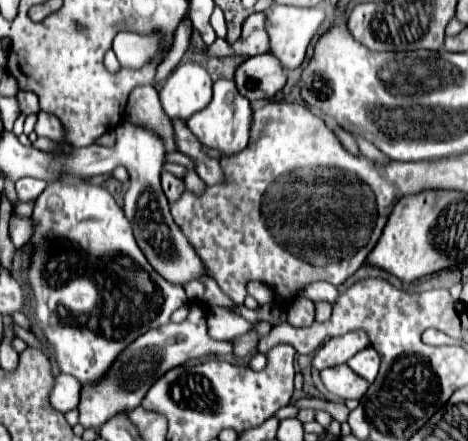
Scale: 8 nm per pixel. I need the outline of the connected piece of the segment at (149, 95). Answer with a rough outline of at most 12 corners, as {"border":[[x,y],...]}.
{"border":[[157,89],[131,91],[125,117],[161,135],[166,153],[176,151],[171,119]]}

